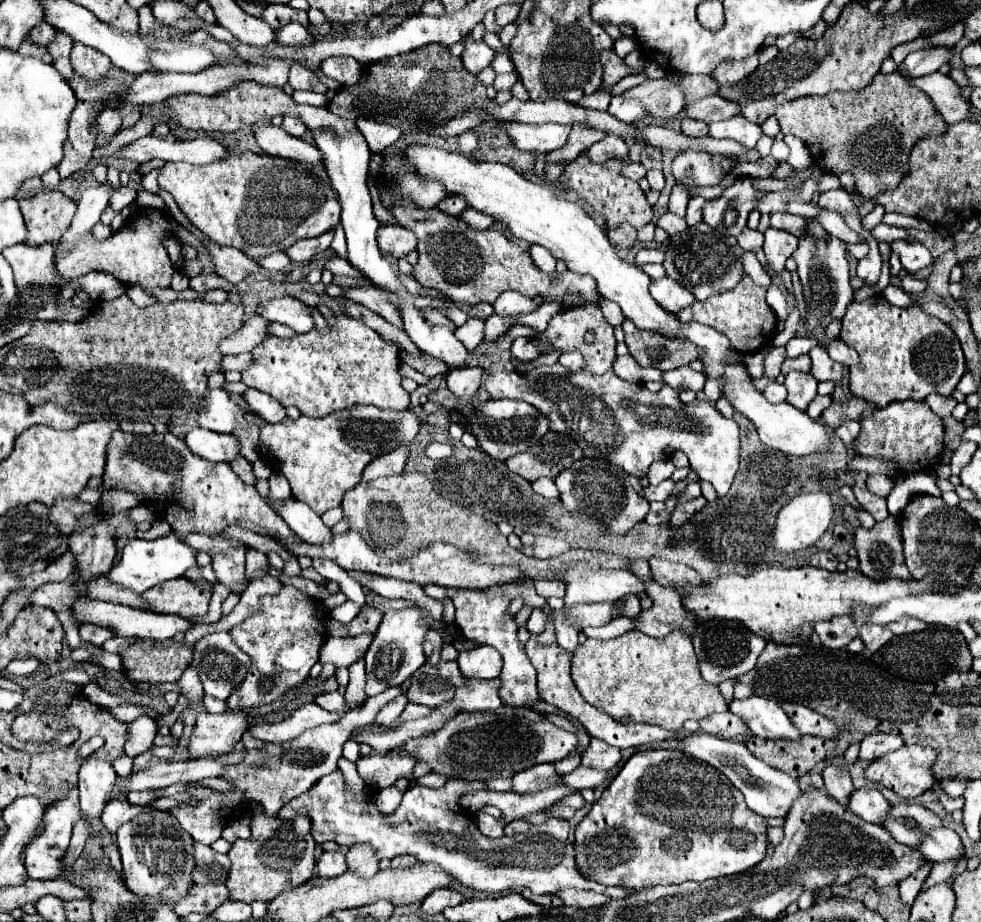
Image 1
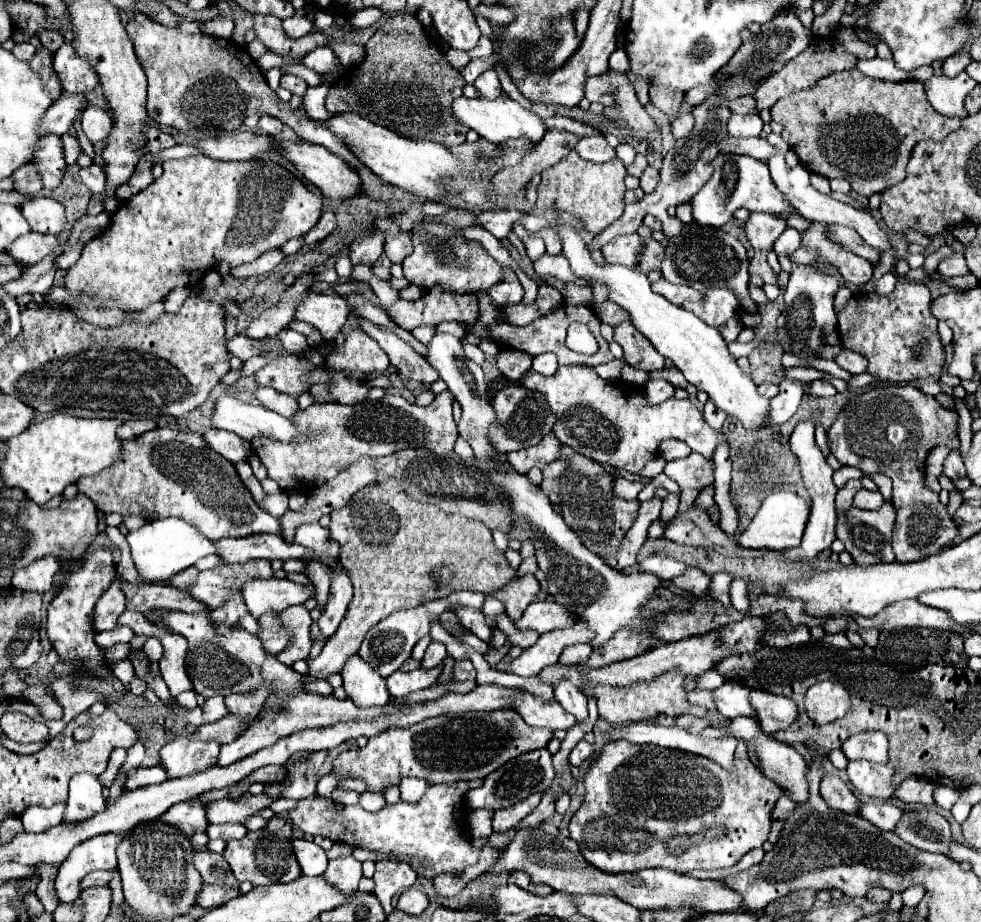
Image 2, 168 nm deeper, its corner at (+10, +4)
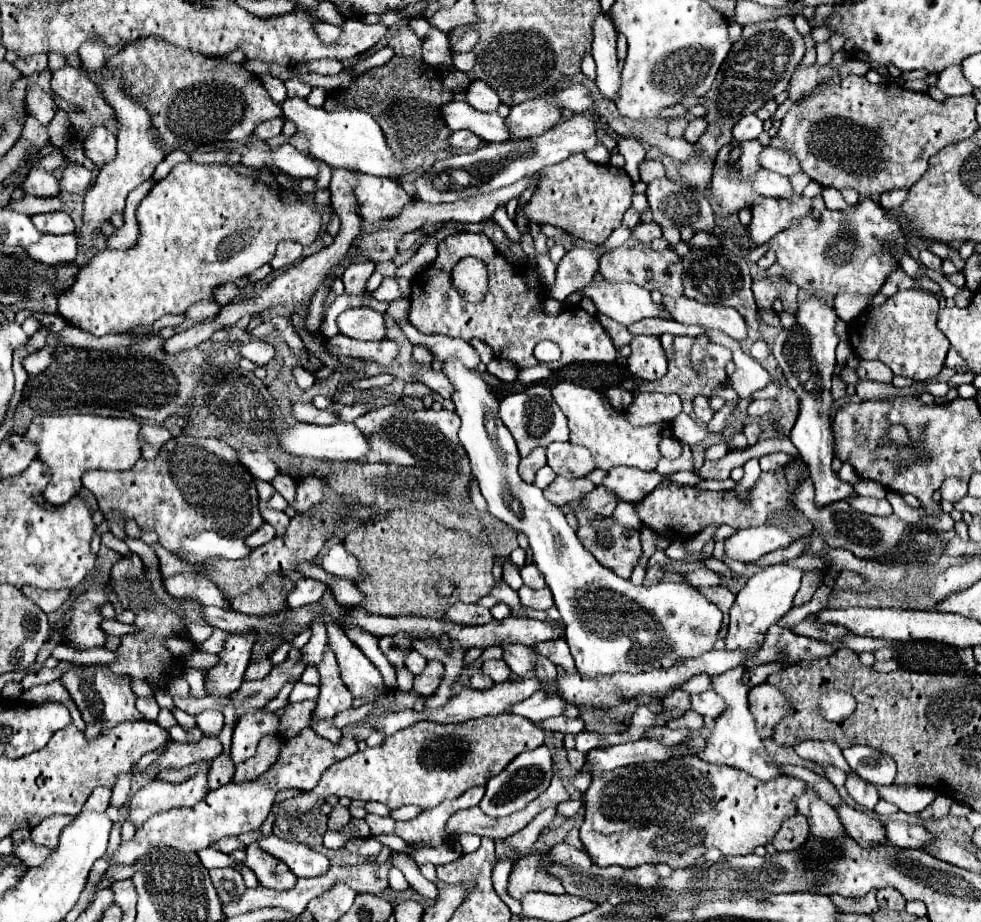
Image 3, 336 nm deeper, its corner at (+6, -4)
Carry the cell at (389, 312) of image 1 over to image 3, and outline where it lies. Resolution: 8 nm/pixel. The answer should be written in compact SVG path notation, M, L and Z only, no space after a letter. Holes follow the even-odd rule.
M458 232L444 238L438 244L438 258L416 280L424 280L424 288L416 286L414 304L410 306L408 320L422 334L442 334L442 336L462 338L466 342L472 338L480 338L494 350L494 356L498 360L510 360L518 368L530 368L538 364L532 350L542 340L552 340L562 350L562 358L558 362L546 364L550 370L560 370L574 362L614 362L616 360L616 348L596 316L588 314L580 306L564 308L556 316L544 314L540 310L542 284L538 282L536 288L532 288L530 278L526 276L526 268L506 260L486 234ZM466 256L480 258L490 272L490 290L486 298L478 304L470 304L462 300L462 296L458 296L456 288L452 286L450 272Z

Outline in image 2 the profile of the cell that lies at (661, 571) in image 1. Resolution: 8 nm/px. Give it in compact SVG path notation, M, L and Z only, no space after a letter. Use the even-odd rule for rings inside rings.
M686 566L686 570L680 576L672 578L670 582L672 582L672 586L676 586L680 590L686 590L686 592L692 592L698 598L710 598L706 594L708 584L710 584L710 578L702 570L698 570L698 568Z

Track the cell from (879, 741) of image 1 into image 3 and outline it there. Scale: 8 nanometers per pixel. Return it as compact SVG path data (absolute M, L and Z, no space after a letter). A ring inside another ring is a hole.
M850 746L844 750L844 758L852 772L872 784L892 784L896 776L896 762L870 746Z

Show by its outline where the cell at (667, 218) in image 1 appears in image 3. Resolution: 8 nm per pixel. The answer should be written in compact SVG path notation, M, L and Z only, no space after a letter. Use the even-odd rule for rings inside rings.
M650 222L650 224L638 224L636 228L632 228L632 240L636 240L636 242L650 244L652 240L656 240L660 236L662 236L662 230L654 222Z

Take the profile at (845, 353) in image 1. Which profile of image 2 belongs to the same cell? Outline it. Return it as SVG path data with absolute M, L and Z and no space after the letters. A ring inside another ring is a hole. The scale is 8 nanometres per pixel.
M846 348L834 358L834 362L840 368L848 370L850 374L862 374L862 372L866 372L866 358L860 356L860 354L856 354L856 352L850 352Z

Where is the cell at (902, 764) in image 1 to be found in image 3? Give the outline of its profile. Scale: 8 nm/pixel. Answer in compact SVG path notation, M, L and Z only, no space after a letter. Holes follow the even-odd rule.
M850 774L850 776L848 776L848 780L846 780L846 790L848 790L848 794L852 796L852 800L854 800L856 804L860 804L864 810L874 810L876 802L880 800L876 786L864 782L864 780L862 780L860 776L856 776L856 774Z

